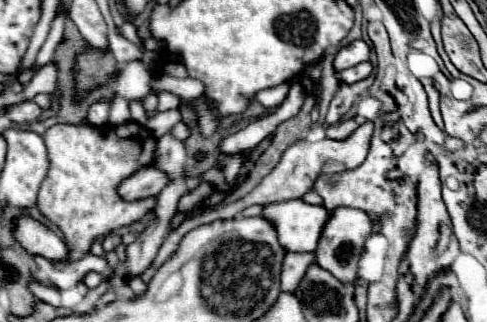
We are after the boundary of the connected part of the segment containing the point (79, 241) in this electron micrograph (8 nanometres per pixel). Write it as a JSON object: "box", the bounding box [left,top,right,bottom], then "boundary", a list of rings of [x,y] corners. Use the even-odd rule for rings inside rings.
{"box":[37,122,157,260],"boundary":[[[125,122],[119,126],[93,126],[93,124],[57,124],[51,126],[45,134],[43,134],[47,152],[49,152],[49,172],[41,184],[39,190],[39,198],[37,198],[37,206],[39,210],[61,228],[61,232],[65,234],[65,242],[69,246],[69,260],[77,260],[81,256],[85,256],[89,252],[89,246],[97,240],[107,236],[109,232],[121,228],[121,226],[129,226],[137,220],[141,220],[147,212],[155,210],[157,206],[157,198],[141,198],[141,202],[125,202],[119,194],[117,194],[117,186],[121,186],[121,182],[125,178],[129,178],[129,174],[135,174],[137,170],[151,166],[155,162],[155,150],[157,150],[157,138],[139,122]]]}

